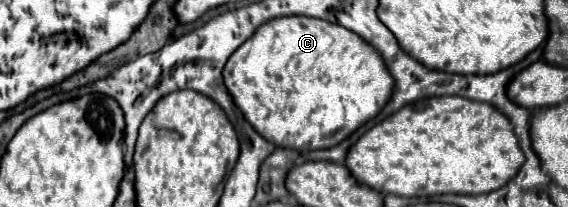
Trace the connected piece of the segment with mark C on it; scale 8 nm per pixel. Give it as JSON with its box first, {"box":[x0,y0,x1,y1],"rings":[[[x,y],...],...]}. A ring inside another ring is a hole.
{"box":[224,17,392,149],"rings":[[[278,17],[278,19],[272,19],[268,23],[264,23],[260,29],[256,29],[256,33],[228,59],[226,67],[224,67],[224,85],[228,85],[228,91],[232,95],[232,99],[236,101],[236,107],[242,111],[244,119],[254,125],[254,129],[266,139],[270,141],[272,145],[276,147],[288,147],[288,149],[330,149],[334,145],[338,145],[342,139],[346,139],[352,131],[356,131],[362,123],[366,123],[368,119],[376,117],[378,111],[386,105],[386,101],[390,99],[390,93],[392,93],[392,77],[384,65],[384,61],[380,59],[380,55],[366,43],[362,41],[356,33],[340,27],[340,25],[334,25],[334,23],[328,23],[324,19],[310,19],[310,17]]]}

